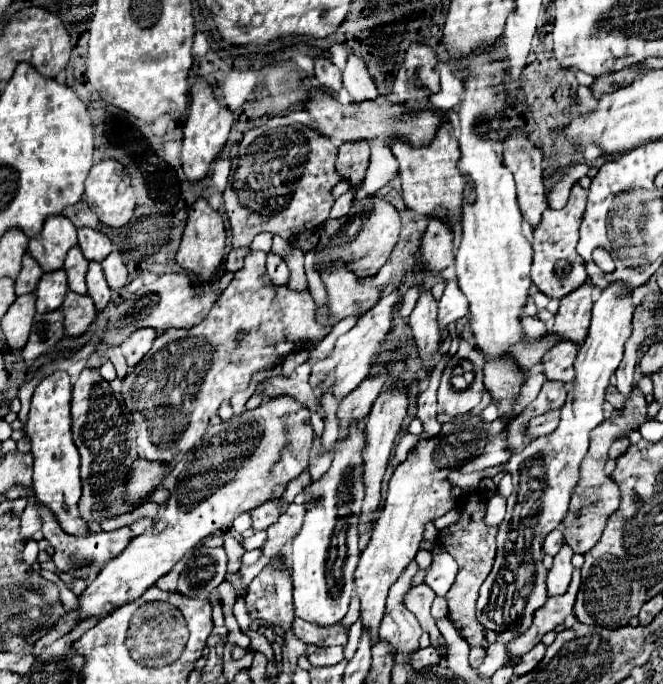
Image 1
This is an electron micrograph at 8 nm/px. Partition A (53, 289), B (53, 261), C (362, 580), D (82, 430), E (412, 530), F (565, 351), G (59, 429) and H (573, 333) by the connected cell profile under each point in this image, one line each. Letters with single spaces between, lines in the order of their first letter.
A
B
C E
D
F
G
H

